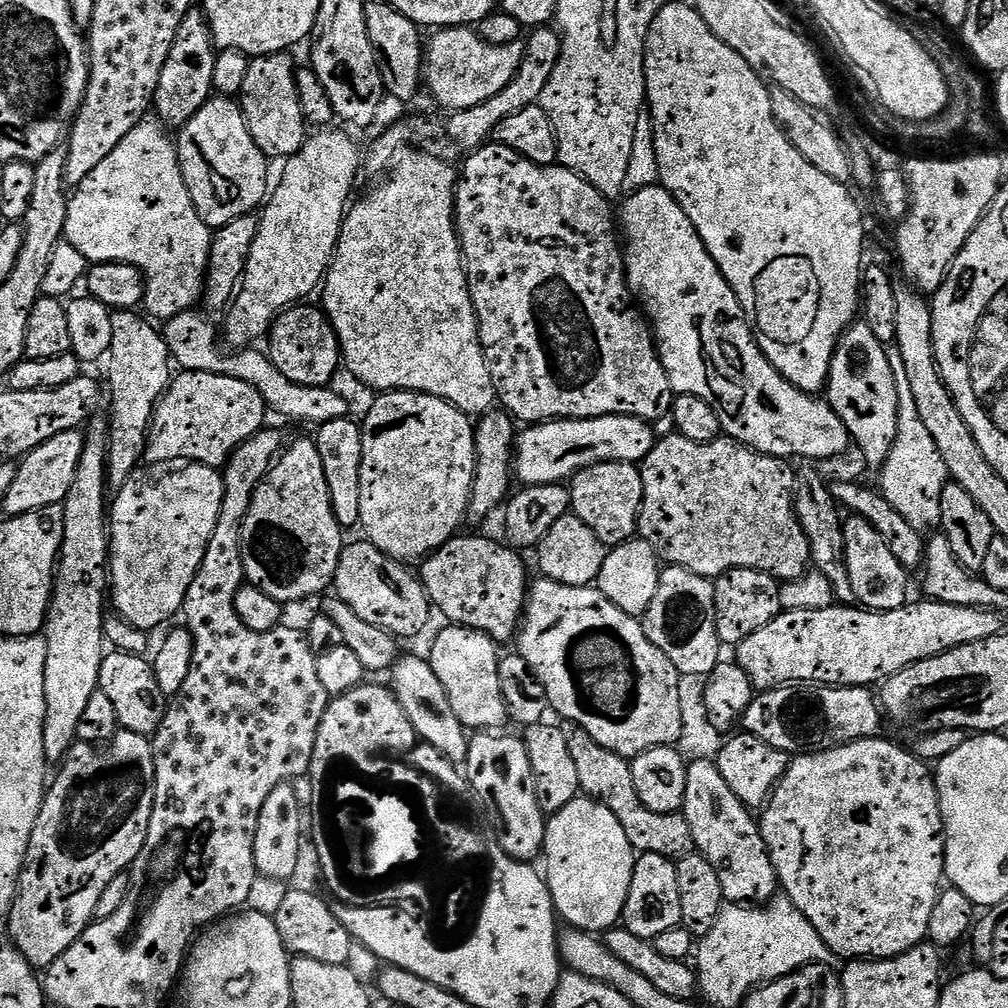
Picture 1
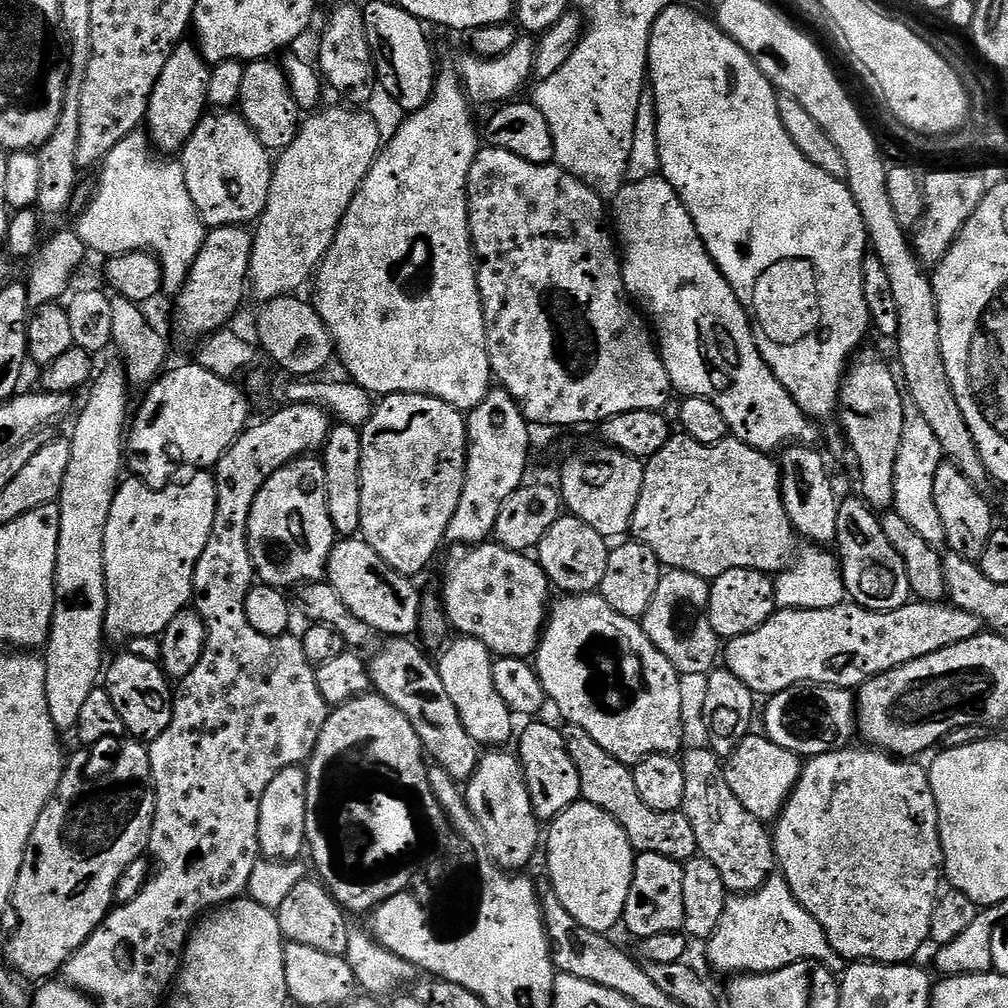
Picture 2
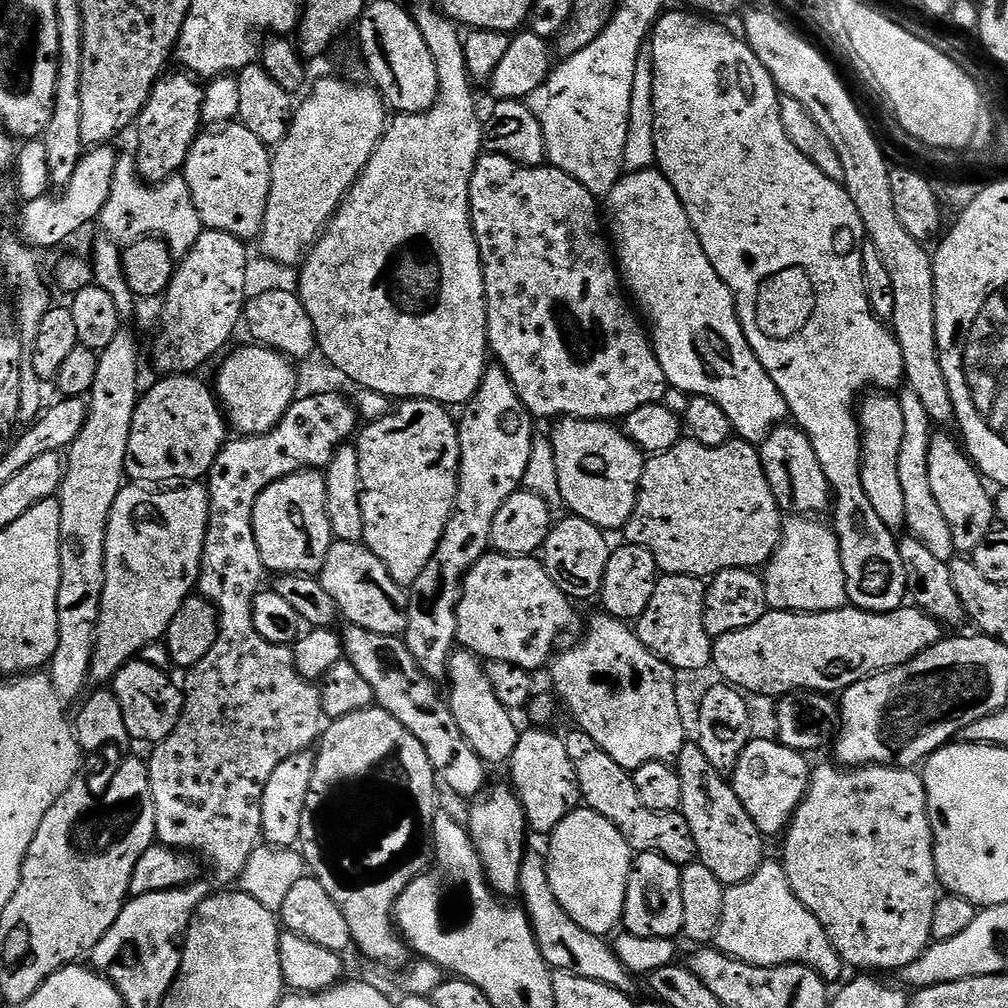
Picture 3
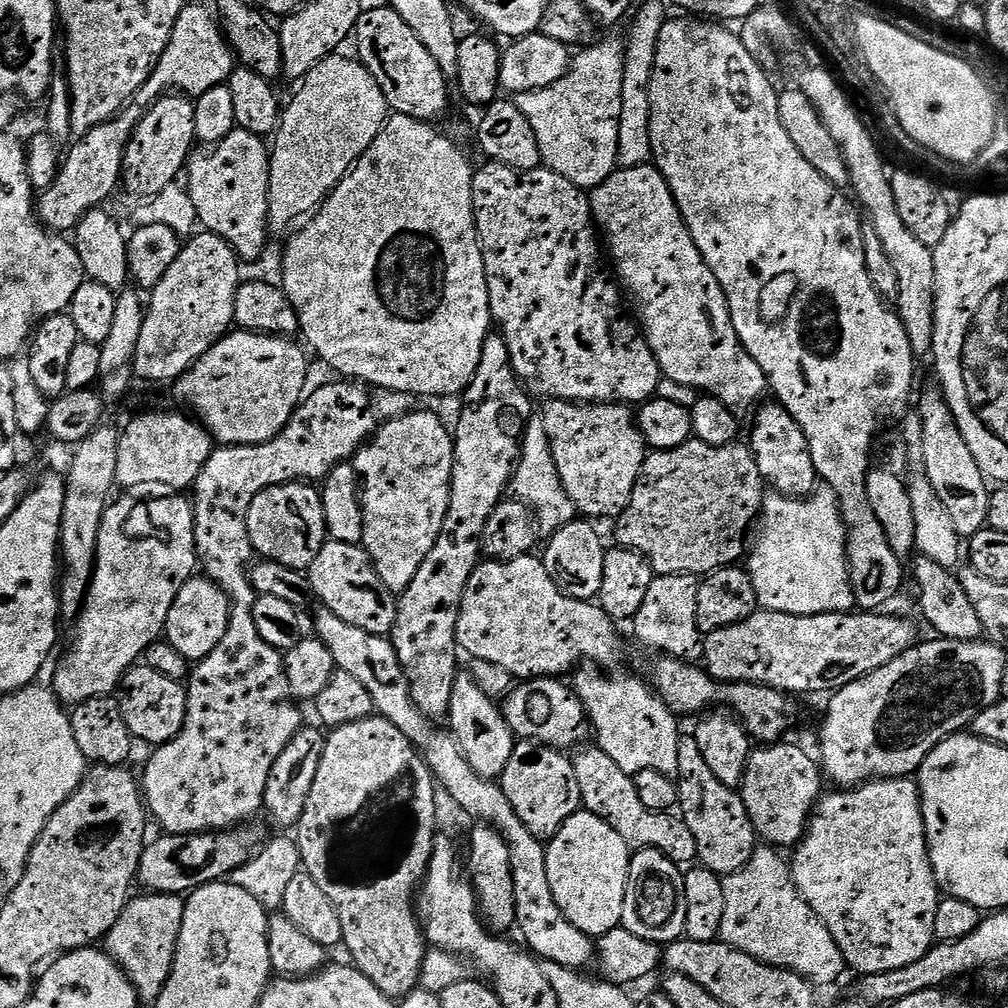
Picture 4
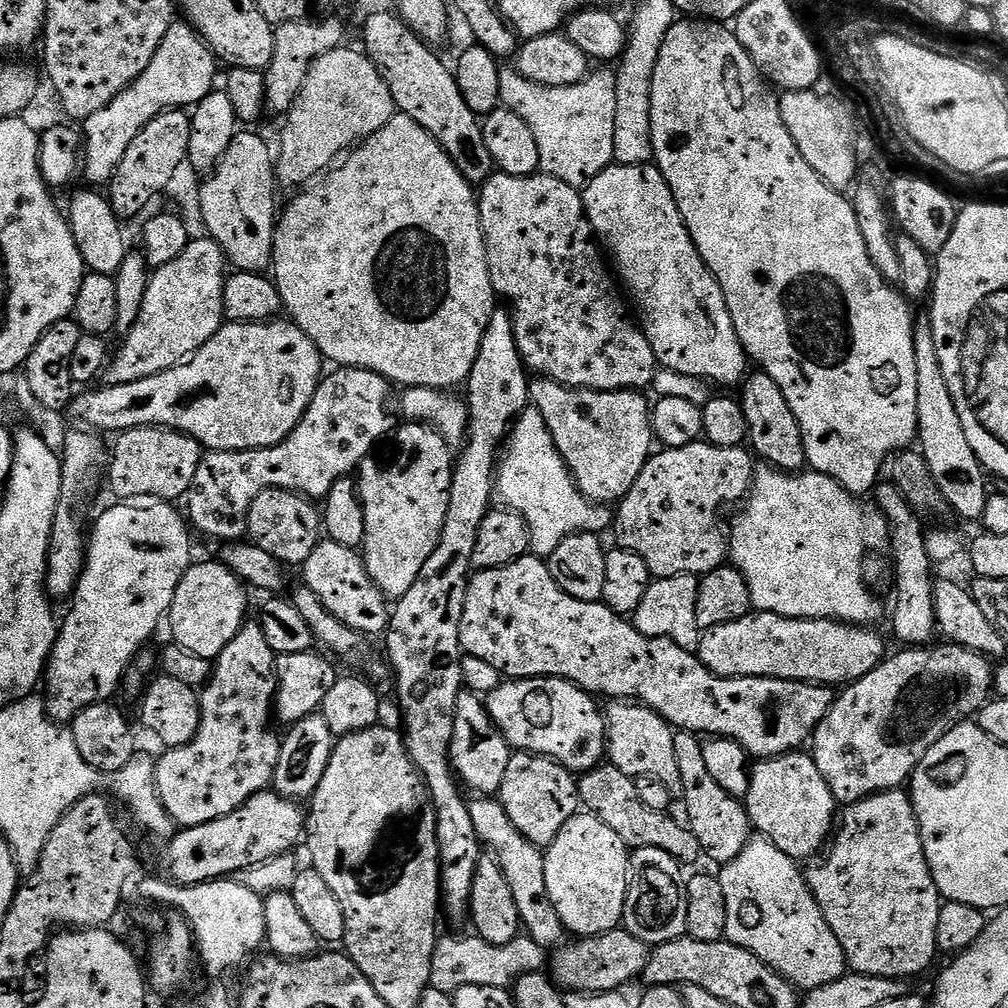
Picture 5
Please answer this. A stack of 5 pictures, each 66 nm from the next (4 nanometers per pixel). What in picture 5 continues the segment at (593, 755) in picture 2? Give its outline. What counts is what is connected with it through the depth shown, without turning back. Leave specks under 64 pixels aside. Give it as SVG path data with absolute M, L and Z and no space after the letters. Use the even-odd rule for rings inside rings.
M611 762L601 763L579 777L580 803L591 815L598 817L629 849L653 848L654 850L666 850L666 854L673 856L682 866L696 864L702 860L702 849L698 838L688 829L687 823L678 821L668 812L650 810L650 806L642 803L638 798L638 786L635 779L622 770L618 770Z

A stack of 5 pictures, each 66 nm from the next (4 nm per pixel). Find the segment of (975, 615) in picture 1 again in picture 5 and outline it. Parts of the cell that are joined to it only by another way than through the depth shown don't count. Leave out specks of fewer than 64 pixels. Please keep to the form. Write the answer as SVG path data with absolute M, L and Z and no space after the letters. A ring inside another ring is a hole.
M753 611L734 622L703 629L698 655L719 676L765 676L821 686L847 686L884 659L884 640L871 627L839 620L795 620Z

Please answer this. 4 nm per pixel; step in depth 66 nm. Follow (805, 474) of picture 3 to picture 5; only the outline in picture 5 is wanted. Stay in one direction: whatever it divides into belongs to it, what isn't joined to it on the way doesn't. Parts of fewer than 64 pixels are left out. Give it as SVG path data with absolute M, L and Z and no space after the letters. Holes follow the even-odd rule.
M756 370L743 381L740 390L738 399L746 414L747 443L750 445L751 451L759 459L761 456L764 459L761 461L765 465L779 468L781 472L801 471L806 464L802 430L798 426L798 418L794 418L794 414L790 410L790 402L786 402L786 394L782 394L778 382L774 382L774 378L770 378L765 372Z

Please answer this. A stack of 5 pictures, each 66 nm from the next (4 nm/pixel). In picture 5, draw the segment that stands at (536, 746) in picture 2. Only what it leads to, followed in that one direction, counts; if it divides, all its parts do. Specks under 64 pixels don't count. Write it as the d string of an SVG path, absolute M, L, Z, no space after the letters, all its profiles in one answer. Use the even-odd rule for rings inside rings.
M517 751L506 766L498 793L501 806L510 814L510 822L539 848L547 849L562 834L562 826L581 811L580 785L577 777L556 760L535 756L532 752Z

